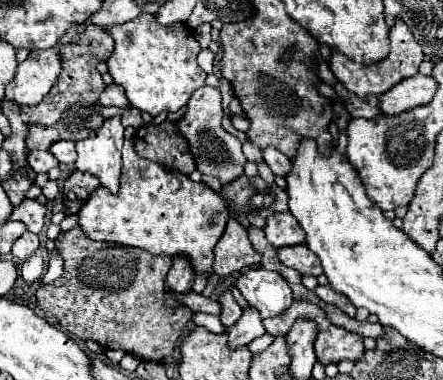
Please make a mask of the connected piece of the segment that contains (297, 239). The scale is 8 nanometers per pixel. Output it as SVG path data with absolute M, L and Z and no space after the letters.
M287 212L287 214L275 214L271 218L265 220L265 228L263 228L267 240L275 246L293 246L293 244L303 244L305 242L305 234L303 228L299 226L299 222L295 222L295 218Z

